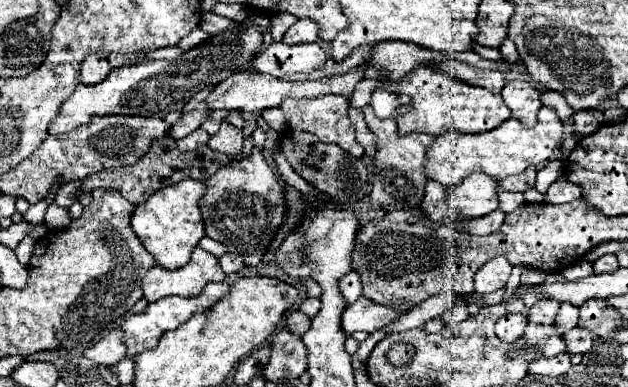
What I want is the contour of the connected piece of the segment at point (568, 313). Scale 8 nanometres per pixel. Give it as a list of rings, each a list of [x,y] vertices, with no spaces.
[[[562,305],[558,311],[558,325],[562,327],[562,333],[570,331],[570,327],[574,327],[576,323],[578,323],[578,307]]]

